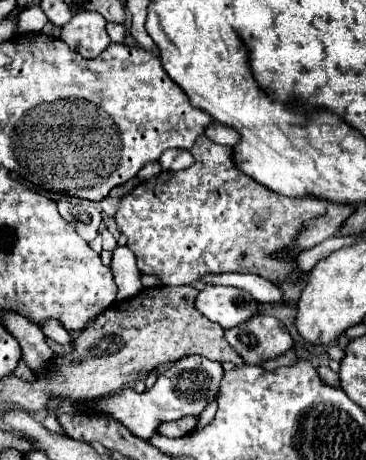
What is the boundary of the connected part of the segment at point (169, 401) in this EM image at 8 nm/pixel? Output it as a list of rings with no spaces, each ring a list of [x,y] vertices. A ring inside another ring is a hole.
[[[186,355],[180,361],[176,361],[170,369],[158,375],[158,381],[152,389],[144,393],[136,393],[134,389],[124,389],[116,395],[102,397],[90,403],[94,411],[102,411],[122,425],[130,429],[132,435],[140,439],[150,439],[158,425],[164,421],[178,421],[186,415],[198,415],[204,411],[204,407],[218,397],[220,393],[220,381],[222,381],[222,365],[218,361],[210,361],[202,355]]]

